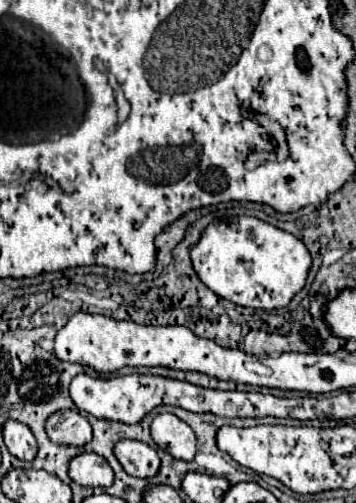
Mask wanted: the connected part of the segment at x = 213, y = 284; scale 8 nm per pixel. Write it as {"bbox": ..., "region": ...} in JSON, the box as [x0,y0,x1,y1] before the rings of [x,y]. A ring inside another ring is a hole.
{"bbox":[191,217,311,309],"region":[[[237,217],[233,221],[213,221],[203,231],[203,237],[191,249],[193,267],[205,285],[223,299],[229,299],[243,307],[253,309],[279,309],[287,307],[289,301],[305,287],[305,279],[311,269],[311,255],[307,247],[291,233],[277,229],[255,217]]]}

